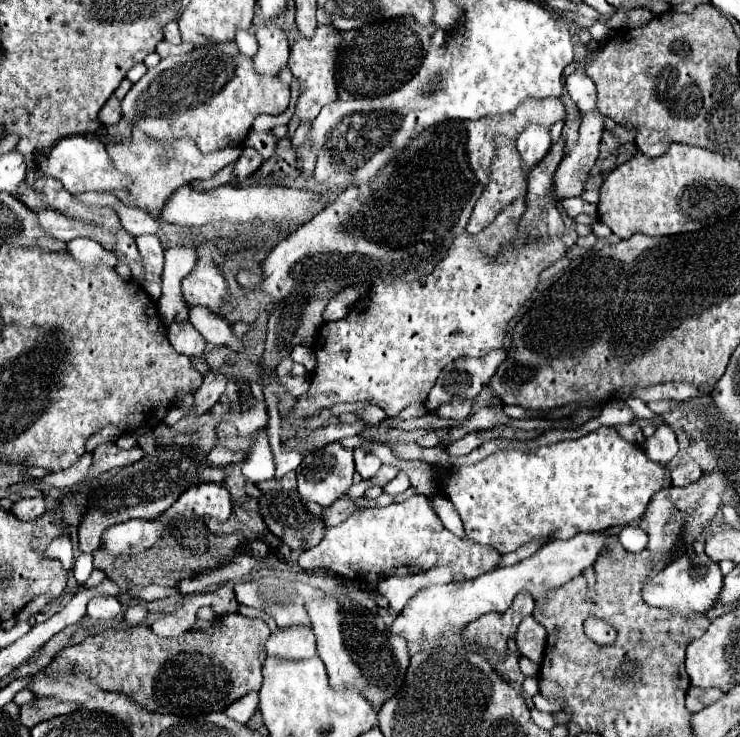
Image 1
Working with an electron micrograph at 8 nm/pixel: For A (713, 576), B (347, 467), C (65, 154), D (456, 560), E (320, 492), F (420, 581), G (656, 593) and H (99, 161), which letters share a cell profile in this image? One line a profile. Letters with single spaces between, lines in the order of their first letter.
A G
B E
C H
D
F

